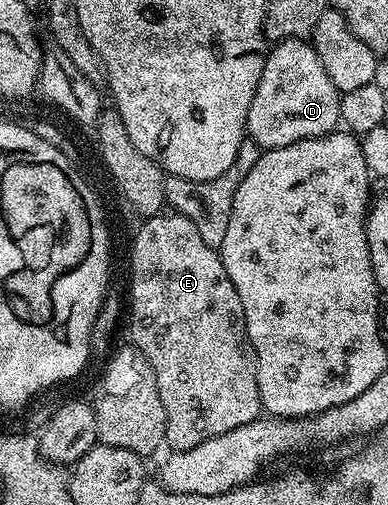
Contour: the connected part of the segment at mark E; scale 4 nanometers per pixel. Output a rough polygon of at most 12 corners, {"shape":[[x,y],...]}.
{"shape":[[178,214],[130,244],[131,336],[192,448],[260,419],[223,259]]}

